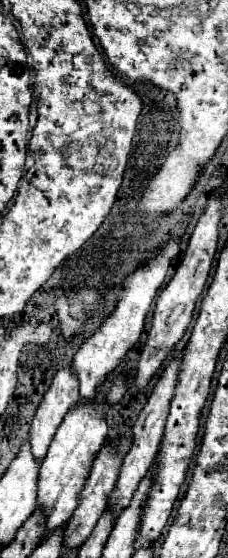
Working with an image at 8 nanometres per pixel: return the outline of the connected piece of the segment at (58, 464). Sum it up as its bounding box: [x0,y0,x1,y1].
[38,404,108,540]

